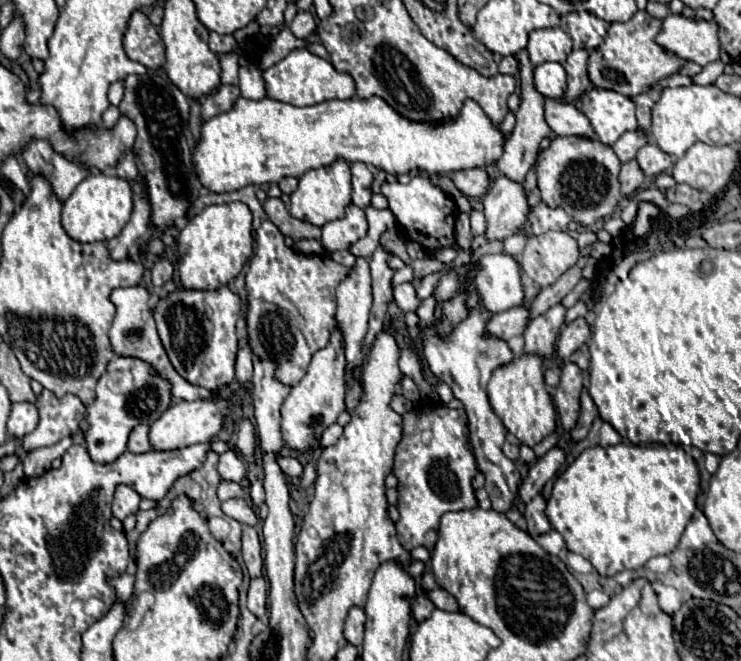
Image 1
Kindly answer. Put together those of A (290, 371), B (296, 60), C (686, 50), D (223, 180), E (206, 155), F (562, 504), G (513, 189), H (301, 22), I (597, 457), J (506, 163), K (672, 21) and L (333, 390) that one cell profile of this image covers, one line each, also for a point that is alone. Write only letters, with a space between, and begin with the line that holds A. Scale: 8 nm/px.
A
B
C K
D E
F I
G
H
J
L

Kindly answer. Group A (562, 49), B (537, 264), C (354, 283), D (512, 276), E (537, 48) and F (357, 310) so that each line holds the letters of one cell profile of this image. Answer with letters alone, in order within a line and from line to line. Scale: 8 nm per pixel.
A E
B
C F
D

